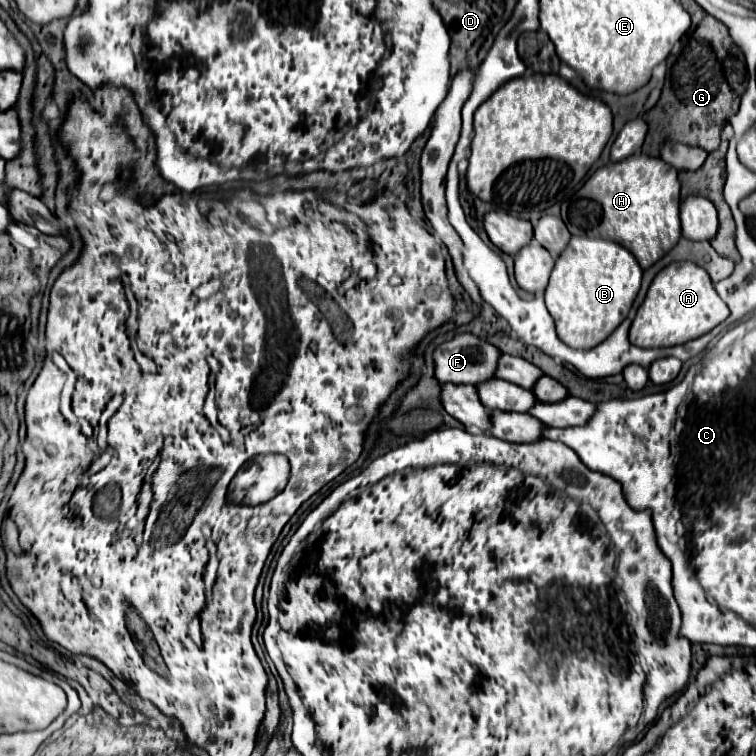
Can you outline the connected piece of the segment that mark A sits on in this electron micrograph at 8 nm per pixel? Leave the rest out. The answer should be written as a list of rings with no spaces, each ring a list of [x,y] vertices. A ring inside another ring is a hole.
[[[673,262],[651,282],[649,292],[633,318],[629,340],[639,348],[679,346],[711,332],[727,316],[729,308],[717,296],[709,274],[691,262]]]

